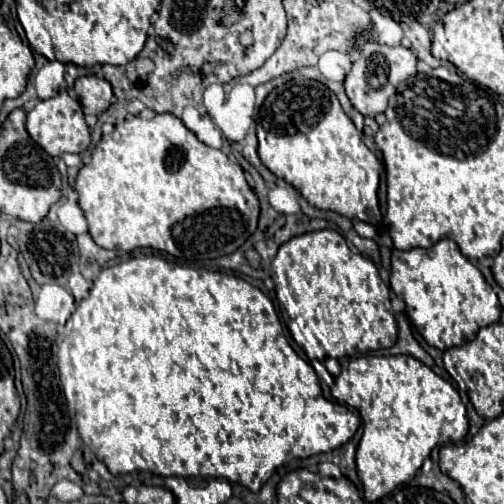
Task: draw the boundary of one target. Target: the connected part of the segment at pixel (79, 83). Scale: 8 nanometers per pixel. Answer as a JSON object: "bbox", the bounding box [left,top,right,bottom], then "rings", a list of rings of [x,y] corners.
{"bbox":[74,75,112,115],"rings":[[[84,75],[78,77],[74,83],[74,91],[78,95],[78,101],[82,105],[82,111],[86,115],[100,115],[112,105],[112,87],[106,79],[100,79],[96,75]]]}

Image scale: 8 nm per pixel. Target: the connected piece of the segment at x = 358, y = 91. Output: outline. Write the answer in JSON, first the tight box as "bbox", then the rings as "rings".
{"bbox":[346,43,416,117],"rings":[[[362,43],[360,59],[352,63],[352,71],[346,75],[346,95],[352,105],[368,117],[386,111],[388,99],[396,93],[396,87],[416,73],[416,55],[406,47],[386,47],[378,43]]]}

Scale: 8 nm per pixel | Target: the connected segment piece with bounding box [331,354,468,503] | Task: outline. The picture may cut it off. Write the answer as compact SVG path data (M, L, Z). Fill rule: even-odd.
M368 354L350 359L346 369L335 377L331 395L337 402L354 407L364 421L364 435L356 449L356 467L364 487L364 497L370 503L386 497L400 483L412 481L422 467L422 461L436 445L456 443L468 433L468 413L458 391L412 356Z

